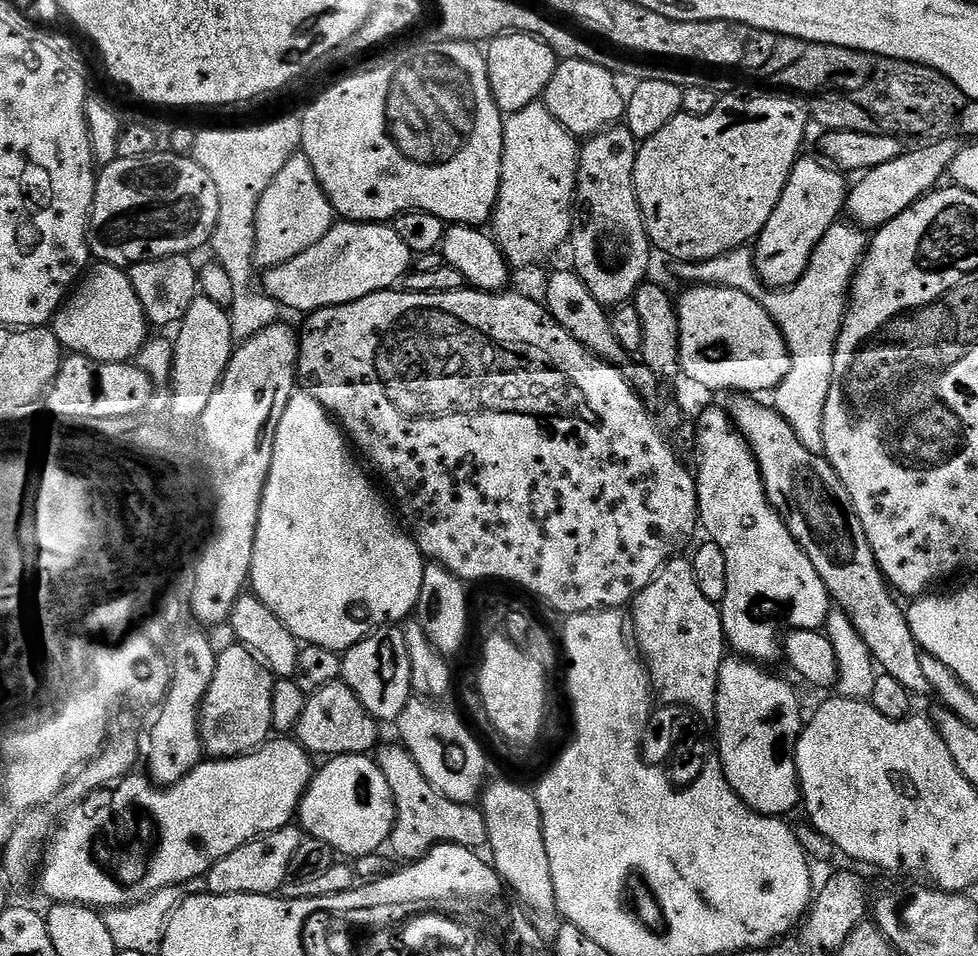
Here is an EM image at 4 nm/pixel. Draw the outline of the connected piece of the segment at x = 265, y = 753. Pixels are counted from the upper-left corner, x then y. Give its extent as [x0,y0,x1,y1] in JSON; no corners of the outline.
[38,738,314,910]

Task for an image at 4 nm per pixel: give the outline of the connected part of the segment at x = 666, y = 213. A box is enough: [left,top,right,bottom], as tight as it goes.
[634,94,810,264]

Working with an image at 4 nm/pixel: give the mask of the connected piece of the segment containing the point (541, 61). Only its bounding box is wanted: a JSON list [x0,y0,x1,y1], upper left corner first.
[486,32,558,114]

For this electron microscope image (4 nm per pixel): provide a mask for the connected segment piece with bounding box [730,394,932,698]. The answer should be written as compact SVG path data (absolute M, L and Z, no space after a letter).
M748 394L733 395L731 400L732 423L744 435L756 455L760 473L764 478L768 501L774 506L776 513L784 519L790 534L794 534L798 546L802 546L810 562L814 562L814 570L818 570L835 607L846 613L848 621L854 626L854 630L858 630L862 642L866 642L866 646L872 652L872 660L882 669L883 675L902 682L902 686L913 697L929 695L932 686L922 674L919 662L920 645L916 643L914 634L910 630L905 609L899 608L892 601L893 593L890 591L890 585L876 565L876 559L870 550L870 542L866 538L866 530L862 530L862 522L852 505L852 495L846 490L842 478L838 478L832 463L821 453L806 450L806 446L802 446L802 442L798 440L798 434L794 434L790 422L786 422L786 418L782 418L775 407L768 405L767 408L766 405L756 401L759 399Z

